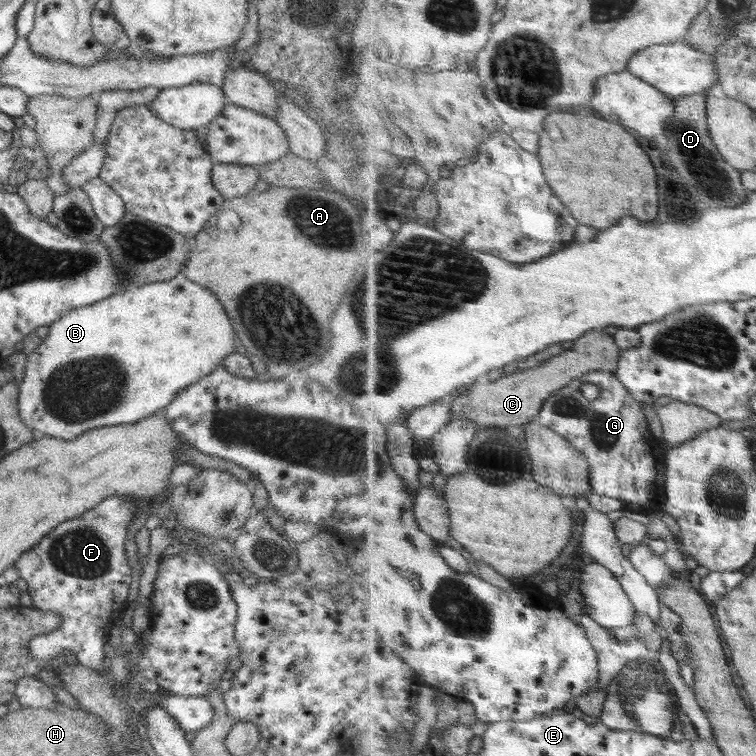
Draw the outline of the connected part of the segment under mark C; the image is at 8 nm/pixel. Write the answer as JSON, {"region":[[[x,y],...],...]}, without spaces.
{"region":[[[594,329],[576,340],[571,350],[552,357],[540,365],[526,370],[517,370],[495,381],[481,381],[470,387],[468,393],[454,397],[450,402],[453,418],[468,418],[478,428],[494,425],[520,428],[537,420],[543,406],[555,392],[567,387],[576,379],[594,371],[614,371],[619,369],[623,349],[604,329]]]}

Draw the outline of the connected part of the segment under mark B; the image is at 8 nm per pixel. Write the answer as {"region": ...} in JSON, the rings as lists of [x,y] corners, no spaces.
{"region":[[[177,274],[170,280],[153,282],[130,287],[126,290],[110,296],[108,299],[100,300],[83,307],[75,308],[62,315],[50,326],[50,330],[42,344],[34,353],[27,355],[27,363],[24,377],[19,387],[18,413],[22,421],[32,427],[37,436],[48,435],[57,439],[72,440],[88,429],[104,426],[129,425],[146,418],[147,415],[163,412],[163,410],[178,396],[178,392],[200,380],[202,376],[214,371],[224,362],[228,354],[236,352],[236,332],[232,328],[232,322],[228,320],[224,306],[210,289],[196,284],[196,281],[186,278],[185,274]]]}

